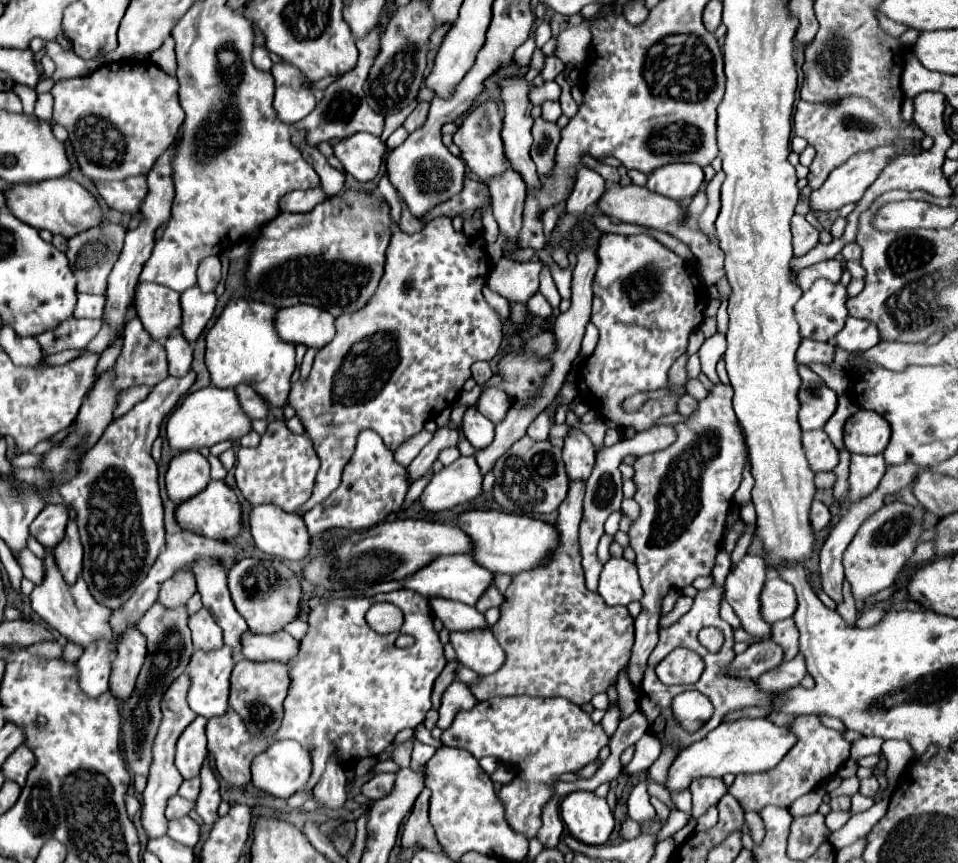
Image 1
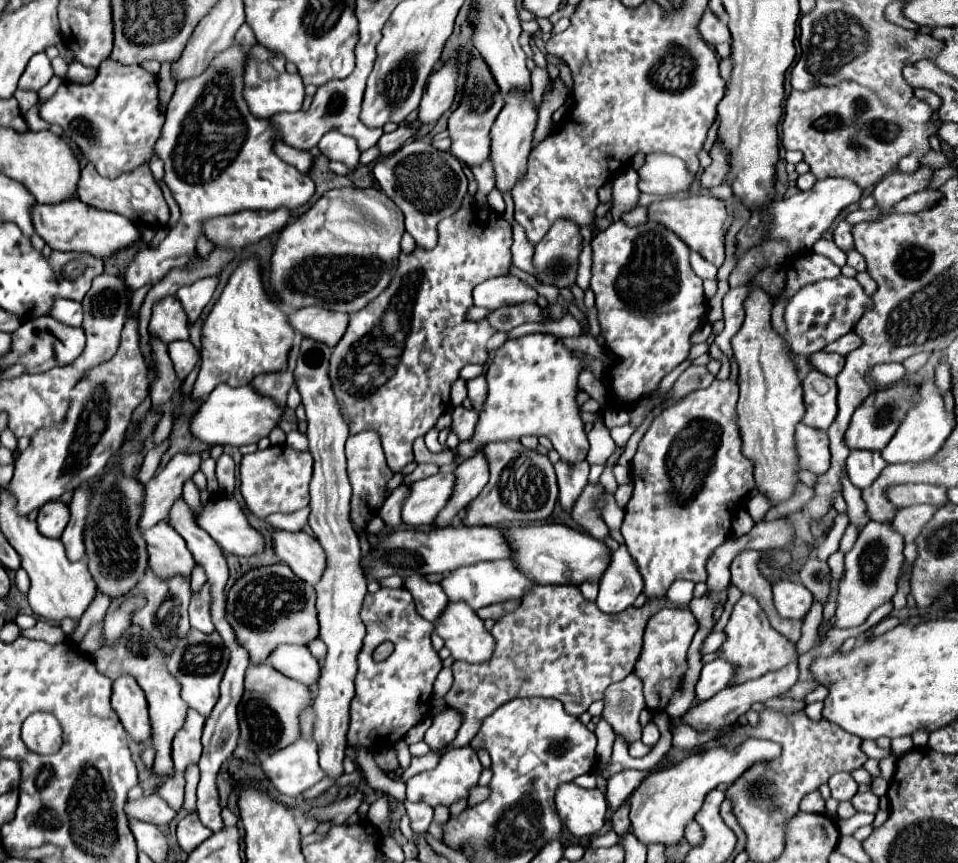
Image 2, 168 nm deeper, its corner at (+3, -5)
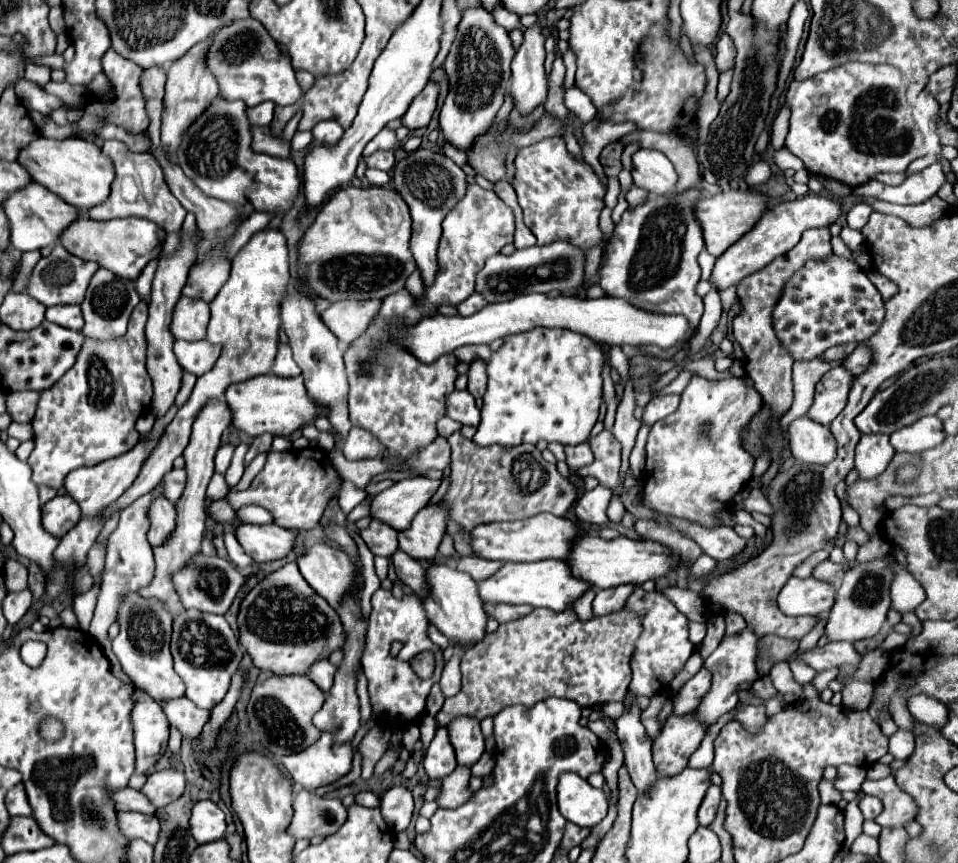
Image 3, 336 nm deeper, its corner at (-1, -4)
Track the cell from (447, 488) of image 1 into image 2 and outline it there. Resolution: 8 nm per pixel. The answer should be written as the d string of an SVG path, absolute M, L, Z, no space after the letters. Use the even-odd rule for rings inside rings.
M443 472L413 482L411 494L403 504L403 522L415 528L423 528L435 522L441 508L451 500L453 488L455 476Z

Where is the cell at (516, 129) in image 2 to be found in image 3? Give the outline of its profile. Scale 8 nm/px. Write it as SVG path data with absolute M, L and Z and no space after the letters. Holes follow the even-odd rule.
M535 23L525 29L525 37L521 47L517 49L517 55L511 63L511 95L515 97L515 107L525 115L533 111L539 103L545 101L547 97L547 79L545 79L545 35L543 35L543 25Z

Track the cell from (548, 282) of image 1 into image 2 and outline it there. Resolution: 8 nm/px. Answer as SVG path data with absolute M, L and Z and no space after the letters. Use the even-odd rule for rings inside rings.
M513 224L513 246L511 246L511 254L513 254L513 264L519 270L535 276L535 280L541 282L539 280L539 274L537 274L537 270L533 266L533 246L527 242L525 232L523 232L523 228L519 224Z

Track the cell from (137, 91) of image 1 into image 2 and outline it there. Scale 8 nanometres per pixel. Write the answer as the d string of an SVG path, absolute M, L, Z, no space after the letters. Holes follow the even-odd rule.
M105 60L99 70L97 78L91 84L73 84L63 82L53 98L49 98L41 106L41 118L49 124L61 124L65 136L75 140L87 162L95 166L95 170L105 178L117 178L125 172L133 172L141 164L149 164L155 156L155 142L161 138L161 124L165 122L165 114L161 112L159 96L157 96L157 76L149 74L141 66L123 66L115 64L113 60Z

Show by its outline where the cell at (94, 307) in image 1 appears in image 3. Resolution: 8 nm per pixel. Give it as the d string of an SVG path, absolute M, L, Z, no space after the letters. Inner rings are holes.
M79 305L49 307L45 317L47 317L47 321L57 323L57 325L67 327L67 329L75 329L75 331L83 329L83 315L81 315L81 307Z

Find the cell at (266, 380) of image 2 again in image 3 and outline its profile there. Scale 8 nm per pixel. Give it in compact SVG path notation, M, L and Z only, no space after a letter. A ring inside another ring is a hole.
M279 345L277 359L275 359L275 365L273 365L271 373L279 375L279 377L297 377L301 373L301 369L297 367L297 363L293 359L293 353L291 353L289 345Z

